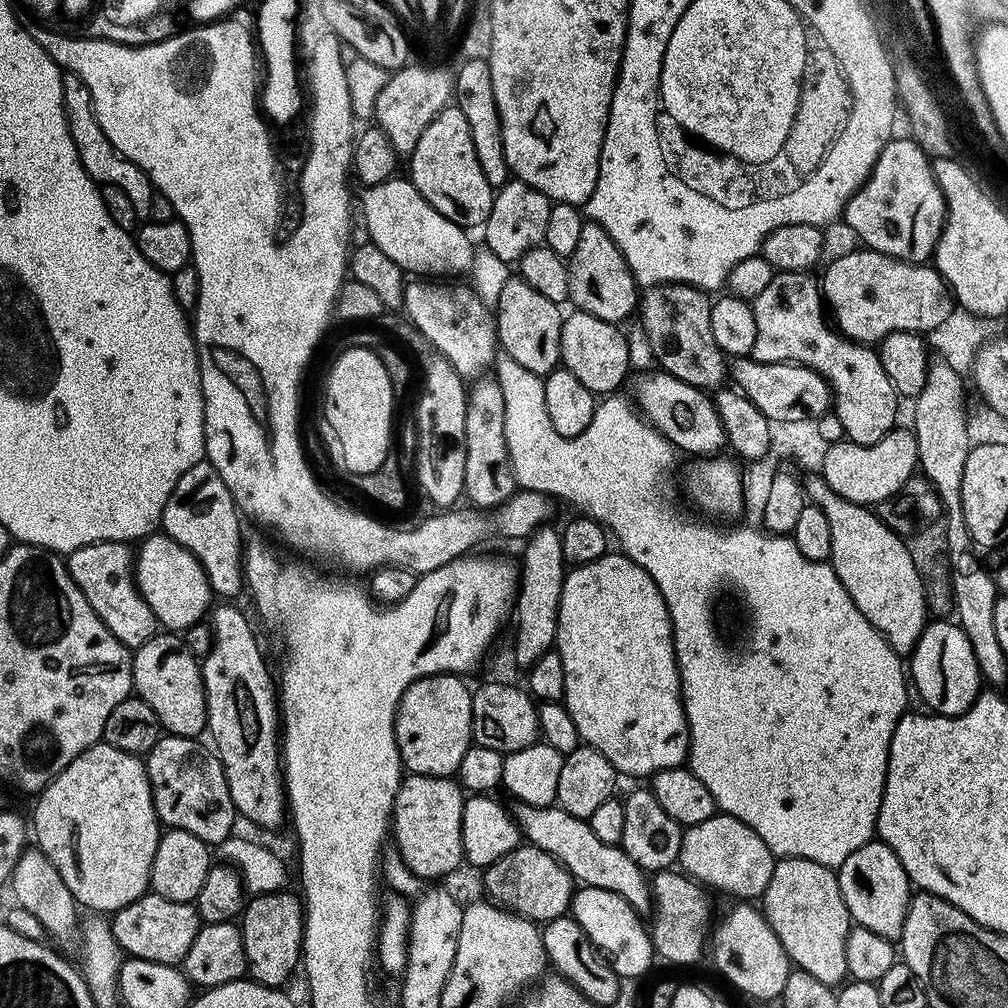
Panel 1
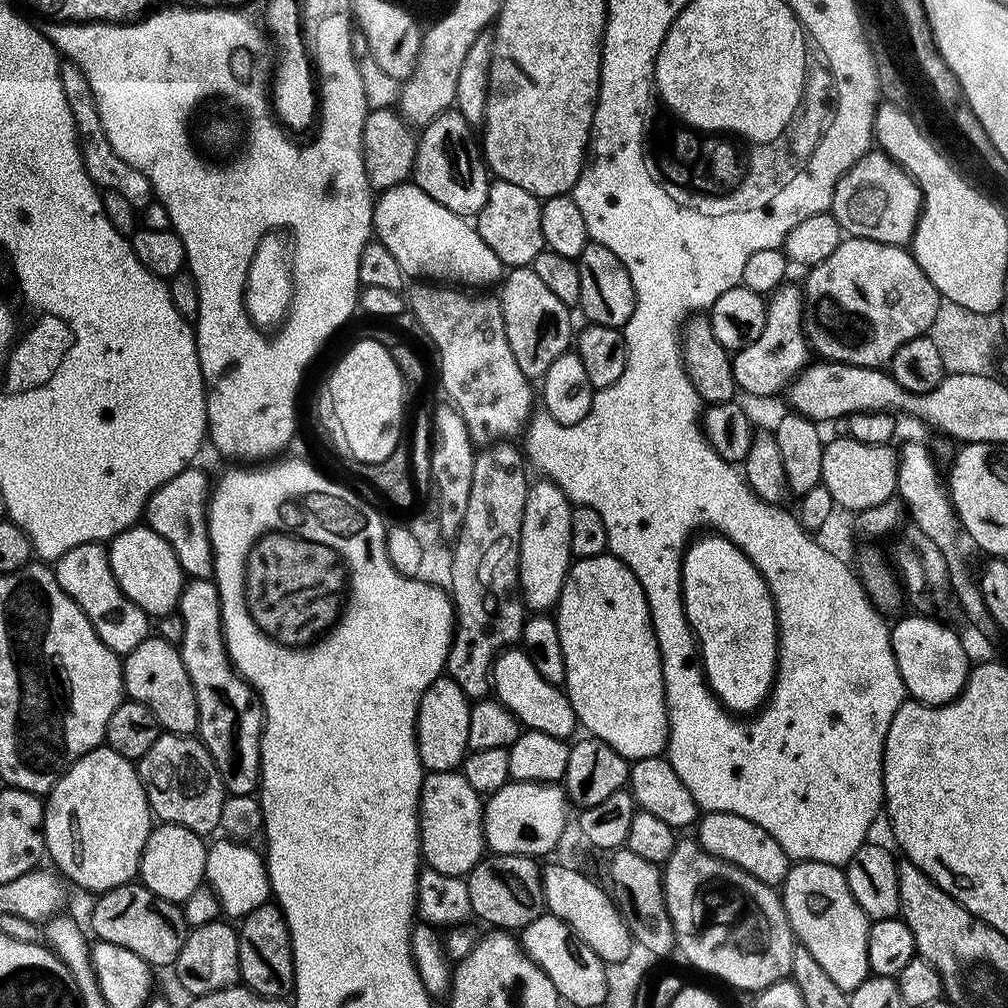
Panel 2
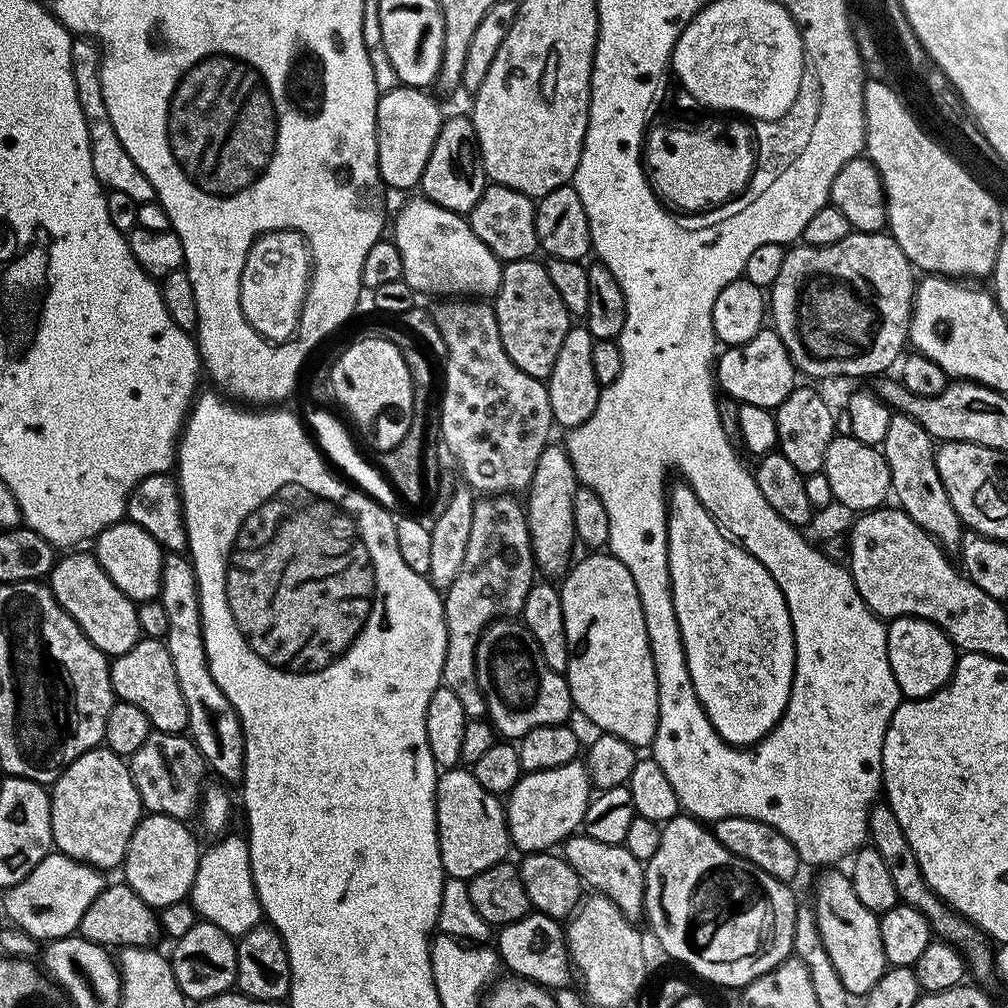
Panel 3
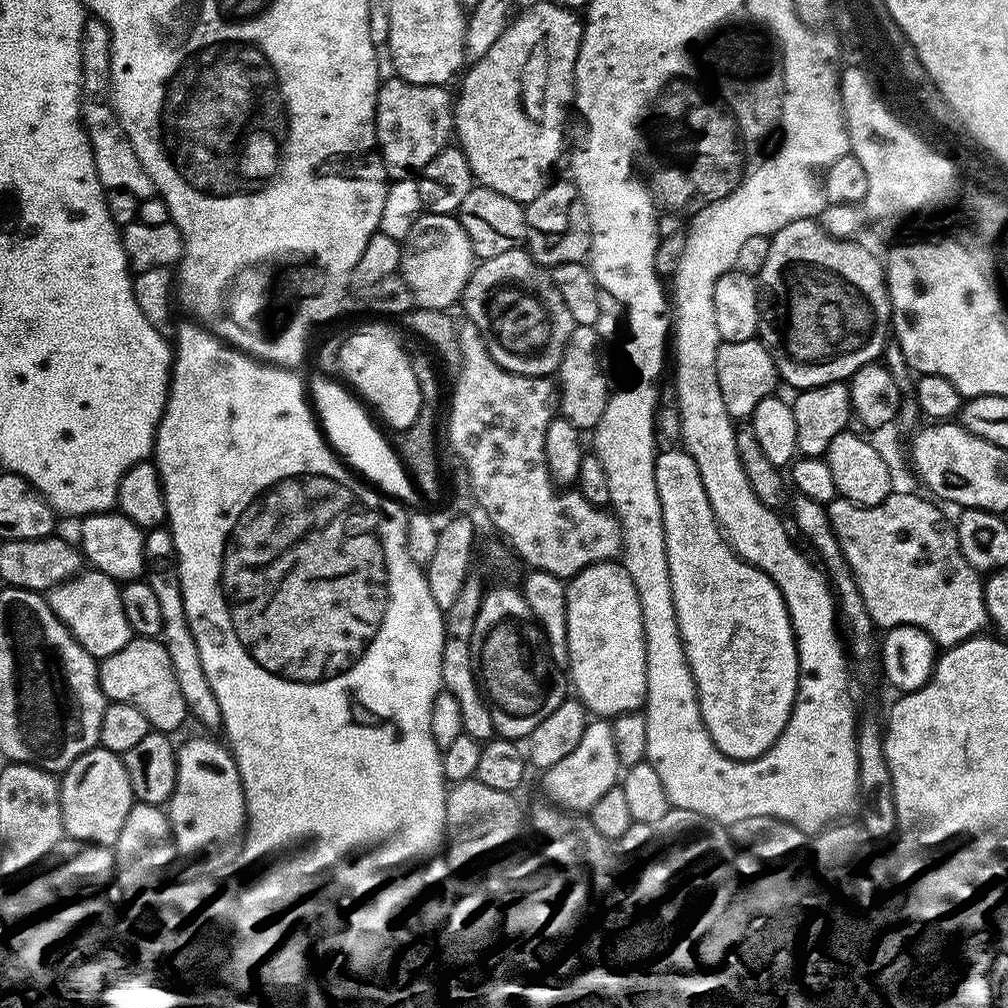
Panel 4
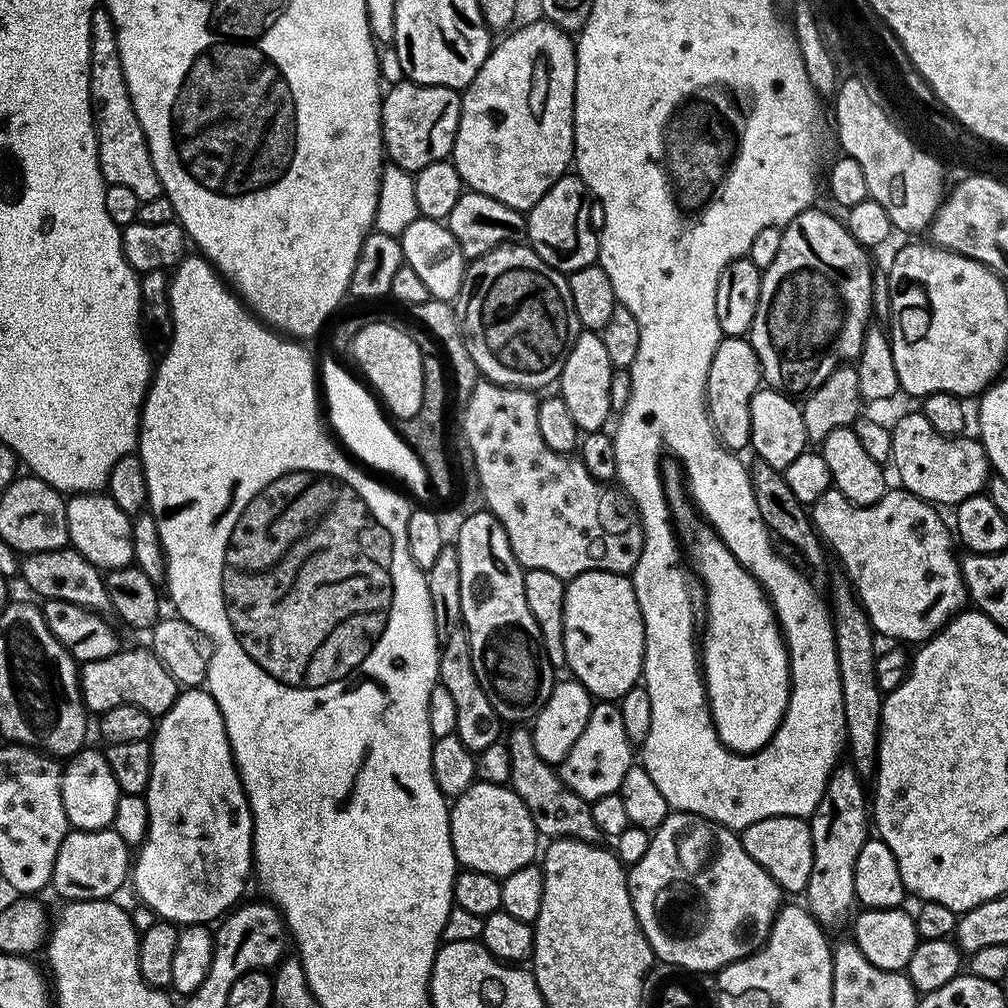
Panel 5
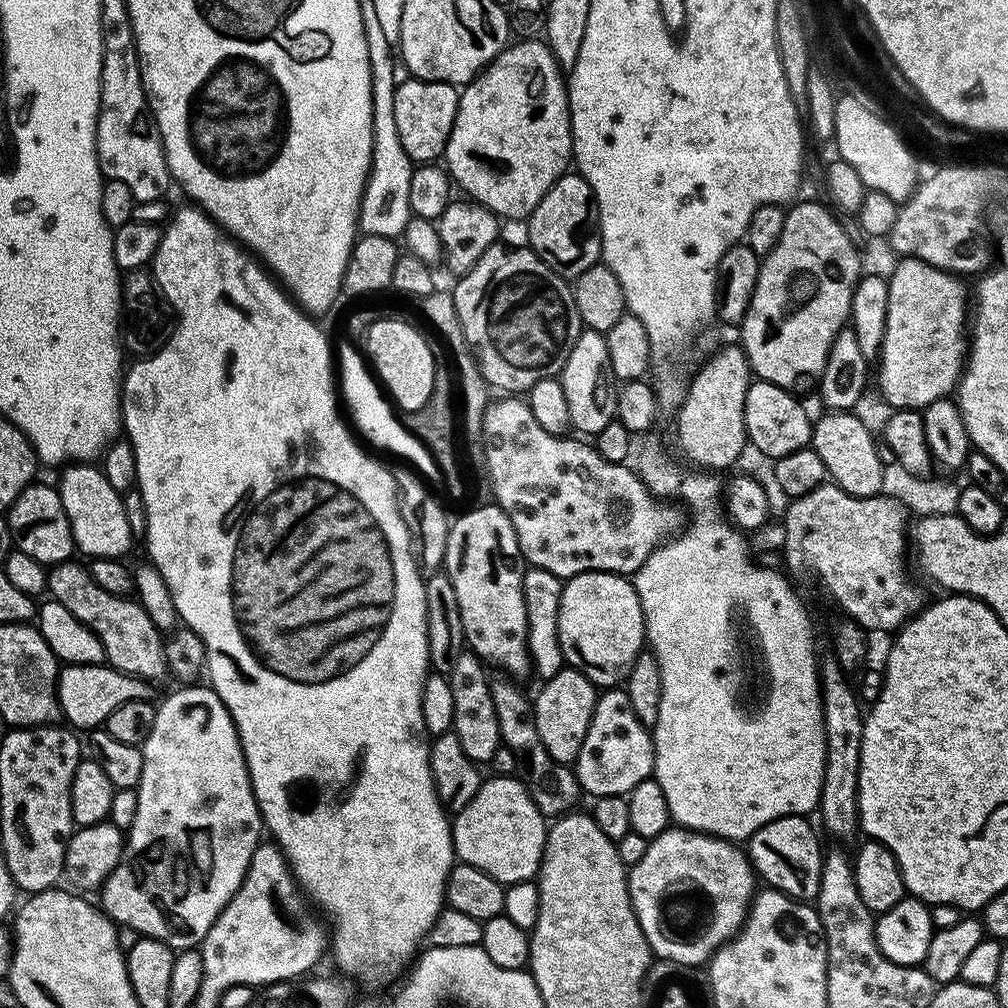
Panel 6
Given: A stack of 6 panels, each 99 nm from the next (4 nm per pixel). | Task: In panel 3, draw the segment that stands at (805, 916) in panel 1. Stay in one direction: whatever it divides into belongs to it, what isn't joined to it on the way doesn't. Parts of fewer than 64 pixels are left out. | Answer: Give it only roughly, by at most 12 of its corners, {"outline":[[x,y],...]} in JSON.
{"outline":[[845,873],[810,907],[842,986],[864,998],[889,967],[880,918]]}

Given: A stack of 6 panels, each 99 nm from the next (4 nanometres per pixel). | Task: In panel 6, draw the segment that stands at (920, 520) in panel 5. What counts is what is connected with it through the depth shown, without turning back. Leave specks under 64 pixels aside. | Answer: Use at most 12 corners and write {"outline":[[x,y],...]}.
{"outline":[[825,482],[782,513],[787,571],[845,617],[899,630],[925,607],[910,513]]}

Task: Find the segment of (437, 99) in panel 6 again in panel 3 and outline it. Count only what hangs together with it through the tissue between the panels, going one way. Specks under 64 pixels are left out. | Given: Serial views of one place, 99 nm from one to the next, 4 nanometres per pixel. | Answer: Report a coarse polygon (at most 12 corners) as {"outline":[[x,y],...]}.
{"outline":[[423,88],[376,101],[380,179],[413,188],[444,125]]}

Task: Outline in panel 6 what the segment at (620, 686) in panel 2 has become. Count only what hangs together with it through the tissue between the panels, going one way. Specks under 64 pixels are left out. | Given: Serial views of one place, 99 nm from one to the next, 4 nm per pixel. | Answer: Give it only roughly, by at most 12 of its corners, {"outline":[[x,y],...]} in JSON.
{"outline":[[572,577],[558,638],[591,684],[617,687],[646,644],[635,583]]}

